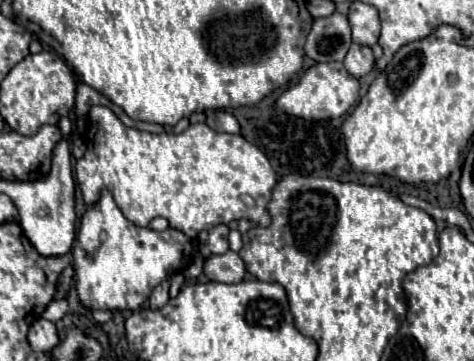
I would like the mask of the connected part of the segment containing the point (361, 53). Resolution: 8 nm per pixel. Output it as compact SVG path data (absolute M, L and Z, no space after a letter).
M351 44L351 50L347 52L347 58L343 60L345 64L345 70L355 76L355 78L361 78L365 74L369 74L373 70L373 64L375 64L375 58L373 58L373 52L369 46L361 46L361 44Z

